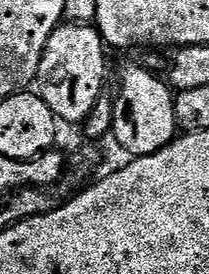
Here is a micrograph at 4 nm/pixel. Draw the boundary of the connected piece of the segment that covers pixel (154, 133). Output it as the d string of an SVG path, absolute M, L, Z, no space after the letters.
M138 65L122 73L122 90L119 91L118 101L114 105L112 137L130 152L131 158L147 157L160 151L175 140L179 132L174 110L175 94L163 78L162 81L156 74L149 73Z

